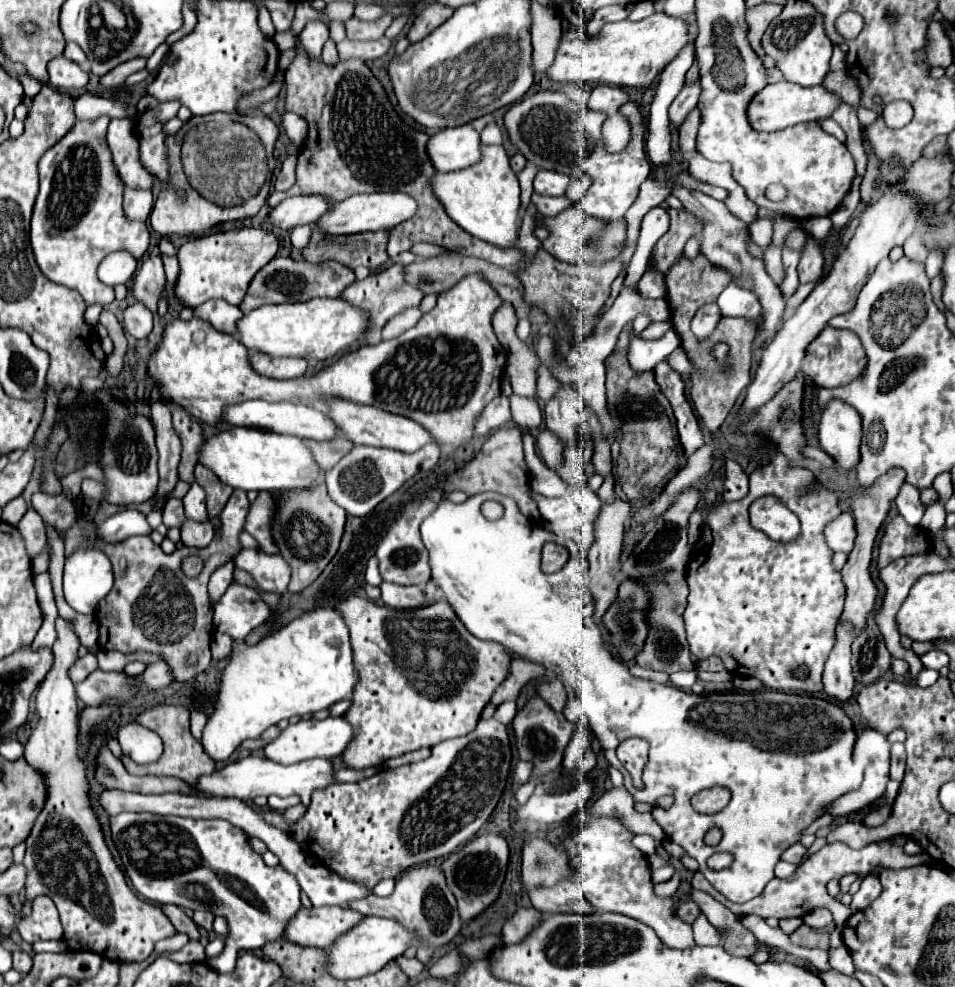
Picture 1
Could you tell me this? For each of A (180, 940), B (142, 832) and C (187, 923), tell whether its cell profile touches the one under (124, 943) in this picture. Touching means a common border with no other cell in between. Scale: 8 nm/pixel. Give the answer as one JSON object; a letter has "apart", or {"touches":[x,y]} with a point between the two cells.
{"A":{"touches":[163,939]},"B":{"touches":[144,898]},"C":{"touches":[168,918]}}

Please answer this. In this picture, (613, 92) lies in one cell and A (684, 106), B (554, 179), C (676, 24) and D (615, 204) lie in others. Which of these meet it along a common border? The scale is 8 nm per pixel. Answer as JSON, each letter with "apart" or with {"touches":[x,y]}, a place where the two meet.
{"A":"apart","B":"apart","C":{"touches":[610,84]},"D":{"touches":[597,110]}}

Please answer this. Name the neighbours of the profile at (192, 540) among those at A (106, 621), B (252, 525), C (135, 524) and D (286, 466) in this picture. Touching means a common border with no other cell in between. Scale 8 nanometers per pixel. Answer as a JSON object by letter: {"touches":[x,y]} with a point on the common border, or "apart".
{"A":{"touches":[198,547]},"B":"apart","C":"apart","D":"apart"}

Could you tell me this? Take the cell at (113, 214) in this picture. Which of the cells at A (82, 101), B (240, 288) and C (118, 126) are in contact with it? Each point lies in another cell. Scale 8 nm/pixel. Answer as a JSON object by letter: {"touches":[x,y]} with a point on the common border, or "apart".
{"A":{"touches":[94,119]},"B":"apart","C":{"touches":[111,153]}}

